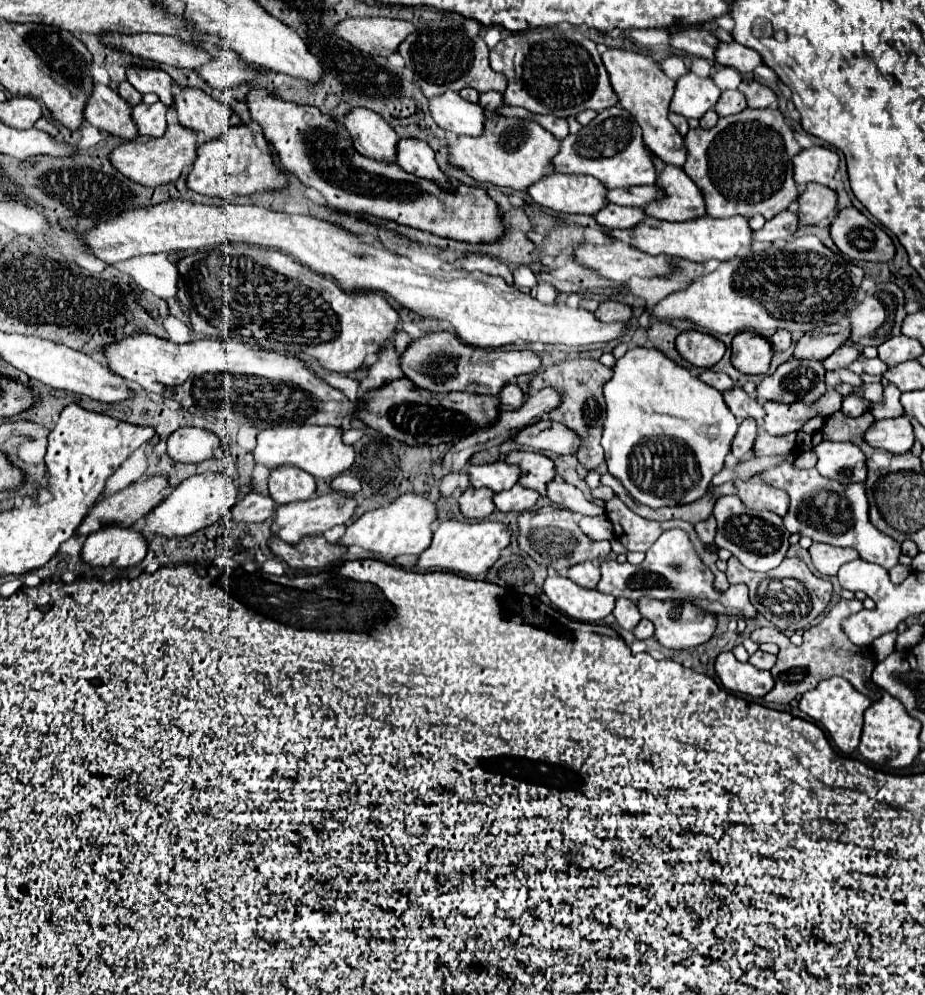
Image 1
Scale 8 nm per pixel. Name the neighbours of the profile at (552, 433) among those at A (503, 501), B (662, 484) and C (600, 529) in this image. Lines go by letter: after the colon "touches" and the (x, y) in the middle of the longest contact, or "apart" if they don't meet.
A: apart
B: apart
C: apart

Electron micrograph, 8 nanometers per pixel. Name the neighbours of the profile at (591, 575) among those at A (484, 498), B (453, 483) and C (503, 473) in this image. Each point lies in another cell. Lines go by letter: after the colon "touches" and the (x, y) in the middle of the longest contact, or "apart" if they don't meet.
A: apart
B: apart
C: apart

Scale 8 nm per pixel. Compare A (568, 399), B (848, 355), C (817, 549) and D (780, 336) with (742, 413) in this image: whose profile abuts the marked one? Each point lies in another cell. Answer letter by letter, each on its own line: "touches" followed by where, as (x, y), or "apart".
A: apart
B: apart
C: apart
D: apart

